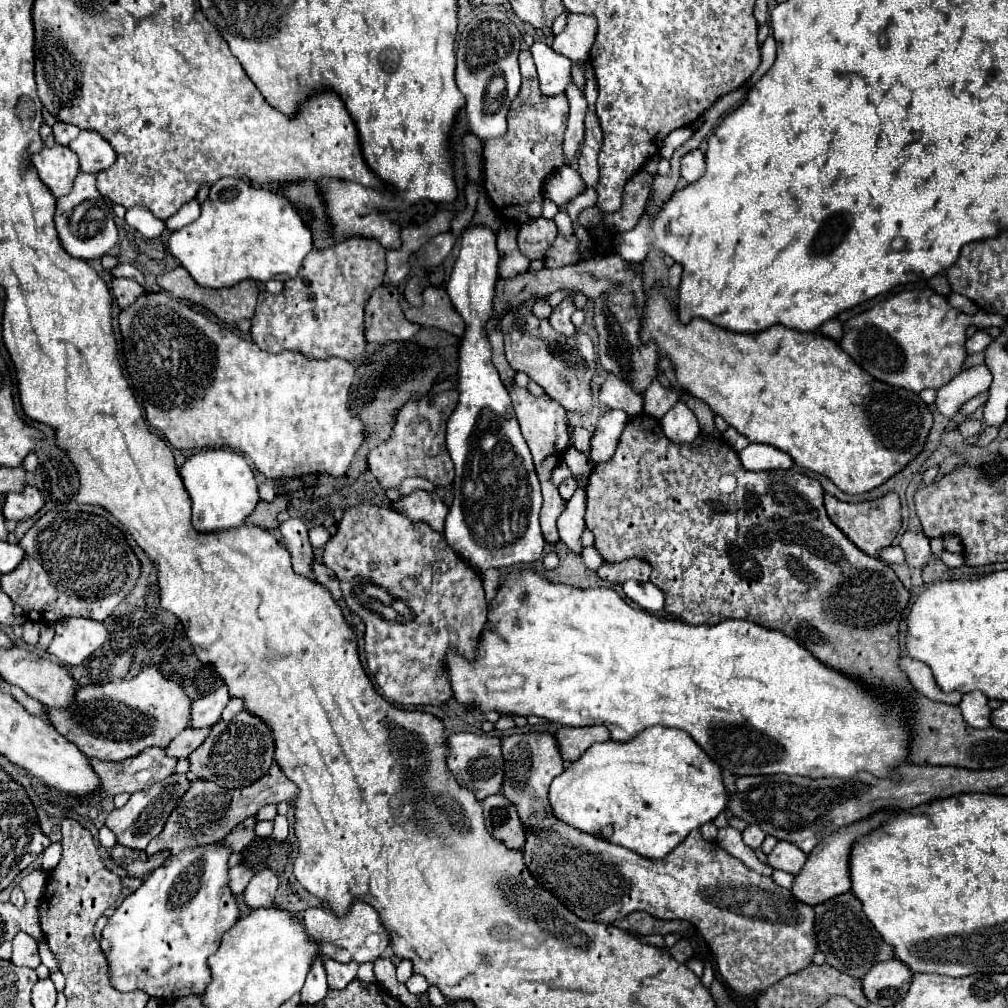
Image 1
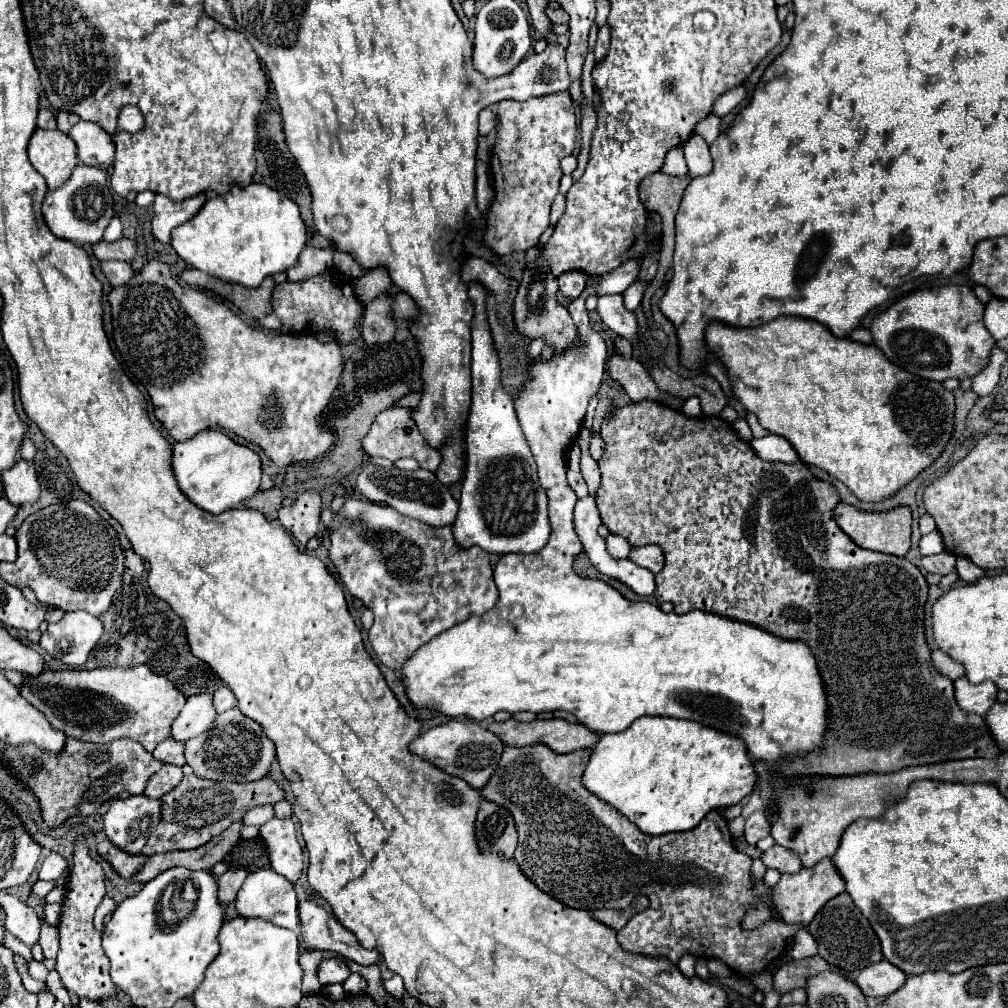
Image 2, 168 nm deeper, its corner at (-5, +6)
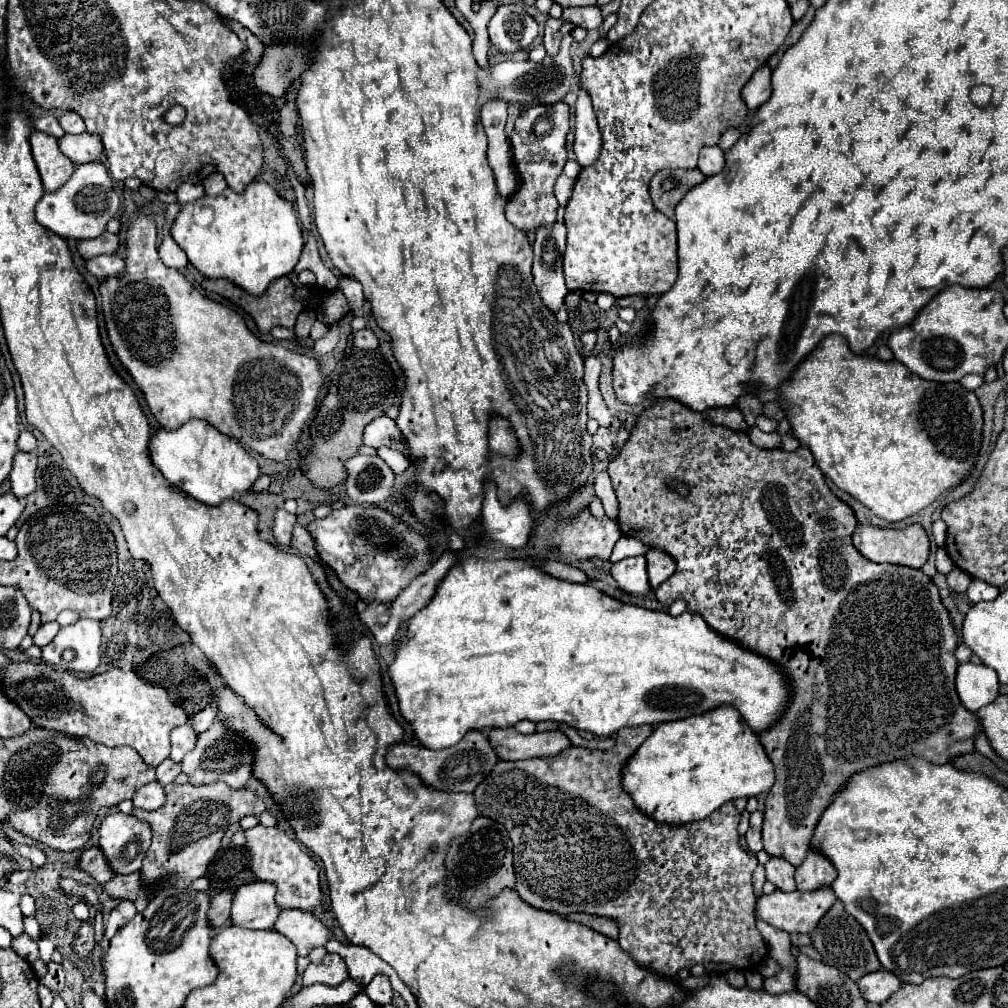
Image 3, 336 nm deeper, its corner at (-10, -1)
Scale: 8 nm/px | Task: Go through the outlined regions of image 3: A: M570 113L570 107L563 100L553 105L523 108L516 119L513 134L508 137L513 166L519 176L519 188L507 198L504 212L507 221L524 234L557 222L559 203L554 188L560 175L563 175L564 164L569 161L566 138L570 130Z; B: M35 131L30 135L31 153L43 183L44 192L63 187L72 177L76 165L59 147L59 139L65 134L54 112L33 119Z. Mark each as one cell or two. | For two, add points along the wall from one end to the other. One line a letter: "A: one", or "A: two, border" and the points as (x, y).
A: one
B: two, border (35, 131), (42, 130), (55, 136), (58, 140)

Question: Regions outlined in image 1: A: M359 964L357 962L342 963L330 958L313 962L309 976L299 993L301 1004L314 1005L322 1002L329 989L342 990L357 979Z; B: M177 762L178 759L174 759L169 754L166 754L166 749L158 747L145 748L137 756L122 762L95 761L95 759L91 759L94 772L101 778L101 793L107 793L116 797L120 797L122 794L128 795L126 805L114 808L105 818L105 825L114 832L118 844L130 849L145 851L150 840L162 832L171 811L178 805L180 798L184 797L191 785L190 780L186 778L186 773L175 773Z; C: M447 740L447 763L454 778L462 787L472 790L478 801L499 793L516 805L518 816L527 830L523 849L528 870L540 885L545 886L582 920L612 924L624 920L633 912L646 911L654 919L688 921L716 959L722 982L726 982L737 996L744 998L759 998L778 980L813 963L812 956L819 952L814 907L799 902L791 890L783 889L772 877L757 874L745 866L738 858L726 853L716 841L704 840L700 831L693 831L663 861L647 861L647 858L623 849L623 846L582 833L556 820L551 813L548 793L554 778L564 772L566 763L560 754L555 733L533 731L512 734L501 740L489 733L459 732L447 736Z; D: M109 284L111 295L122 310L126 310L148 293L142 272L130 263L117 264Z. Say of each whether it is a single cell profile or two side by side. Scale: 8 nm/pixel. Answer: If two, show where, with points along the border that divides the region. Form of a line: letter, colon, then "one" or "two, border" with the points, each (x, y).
A: two, border (322, 960), (326, 974), (329, 988)
B: two, border (175, 773), (171, 773), (142, 789), (134, 791), (128, 796)
C: two, border (502, 740), (500, 751), (503, 760), (503, 777), (499, 793)
D: two, border (111, 277), (133, 278), (144, 287)

